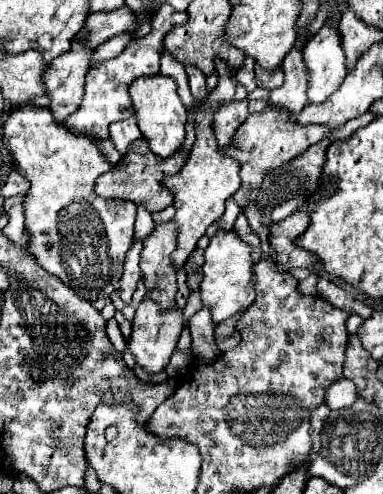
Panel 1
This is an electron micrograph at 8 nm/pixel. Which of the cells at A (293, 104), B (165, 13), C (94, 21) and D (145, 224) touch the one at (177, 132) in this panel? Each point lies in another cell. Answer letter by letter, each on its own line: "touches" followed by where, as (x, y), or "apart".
A: apart
B: touches (129, 93)
C: apart
D: apart

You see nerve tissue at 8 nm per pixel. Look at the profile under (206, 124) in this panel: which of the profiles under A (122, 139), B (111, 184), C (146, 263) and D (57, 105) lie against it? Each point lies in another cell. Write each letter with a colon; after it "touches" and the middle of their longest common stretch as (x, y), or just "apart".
A: apart
B: touches (170, 176)
C: touches (176, 241)
D: apart

